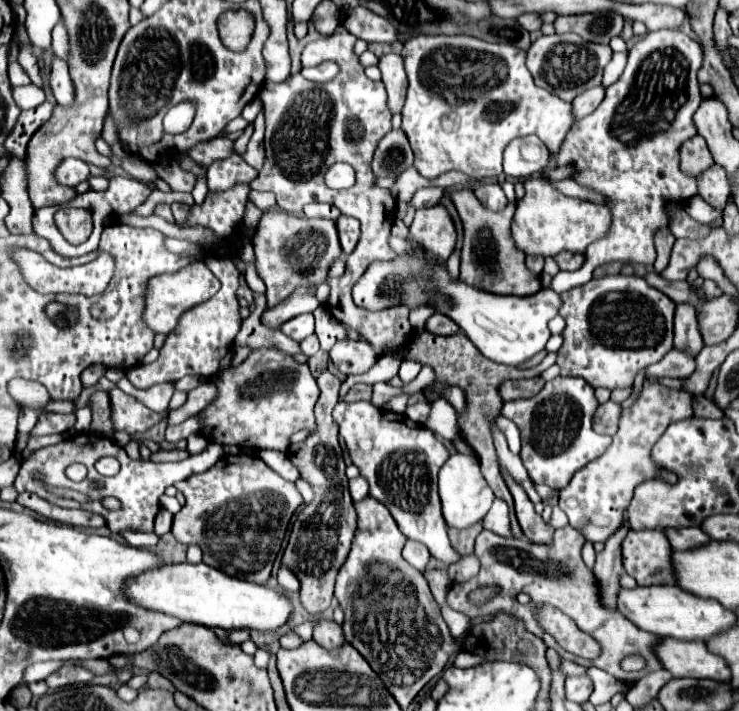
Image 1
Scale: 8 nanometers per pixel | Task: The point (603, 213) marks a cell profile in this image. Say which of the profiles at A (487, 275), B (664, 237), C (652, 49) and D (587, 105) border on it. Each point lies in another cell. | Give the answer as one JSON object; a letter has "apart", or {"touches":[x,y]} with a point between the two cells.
{"A":{"touches":[511,233]},"B":"apart","C":{"touches":[609,229]},"D":"apart"}

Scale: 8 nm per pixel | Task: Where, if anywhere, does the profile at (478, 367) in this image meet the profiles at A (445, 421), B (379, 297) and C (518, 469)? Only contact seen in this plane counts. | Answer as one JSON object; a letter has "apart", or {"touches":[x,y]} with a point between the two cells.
{"A":{"touches":[458,424]},"B":{"touches":[486,356]},"C":{"touches":[493,442]}}

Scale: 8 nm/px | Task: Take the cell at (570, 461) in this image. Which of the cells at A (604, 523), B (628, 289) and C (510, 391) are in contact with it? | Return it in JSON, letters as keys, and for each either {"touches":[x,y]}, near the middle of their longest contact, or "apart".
{"A":{"touches":[586,464]},"B":{"touches":[581,378]},"C":{"touches":[526,398]}}

